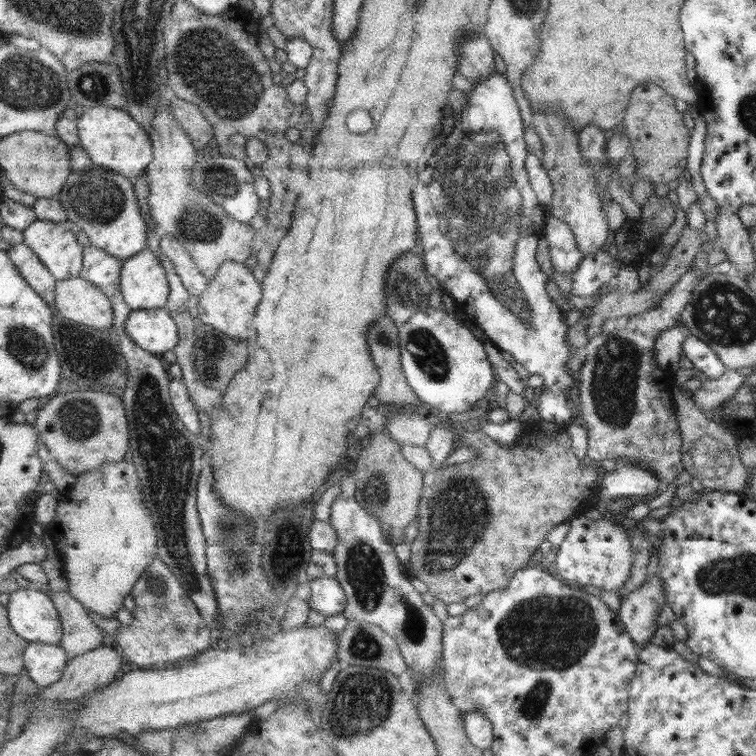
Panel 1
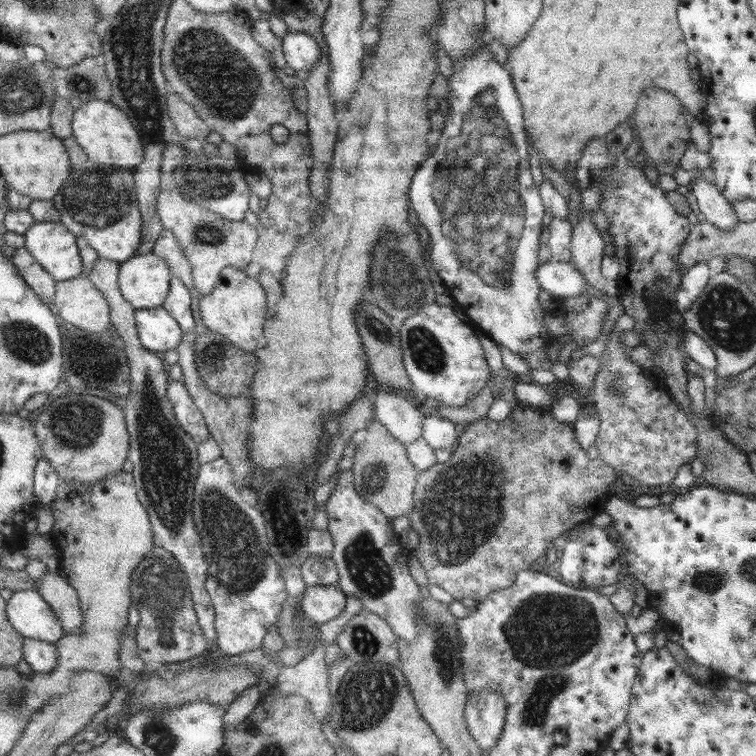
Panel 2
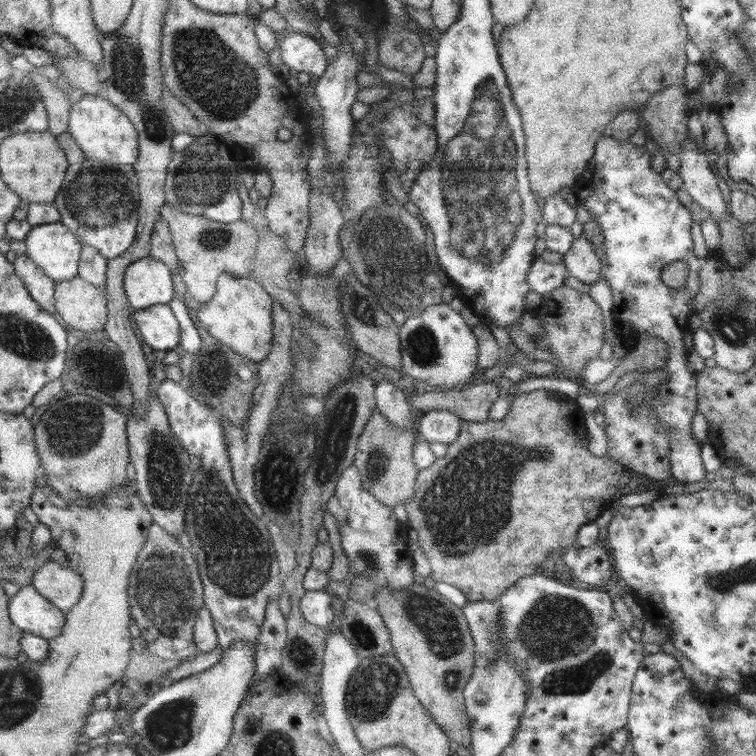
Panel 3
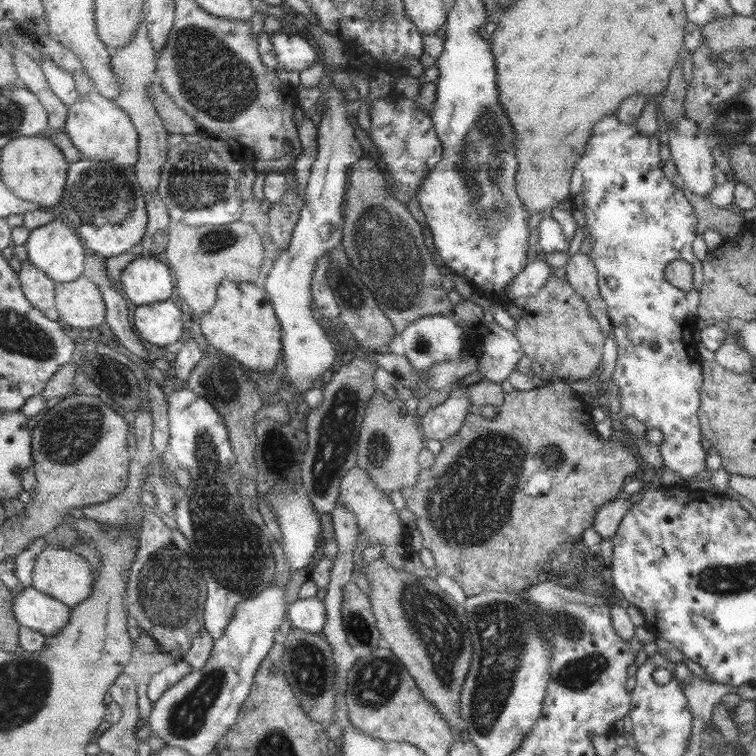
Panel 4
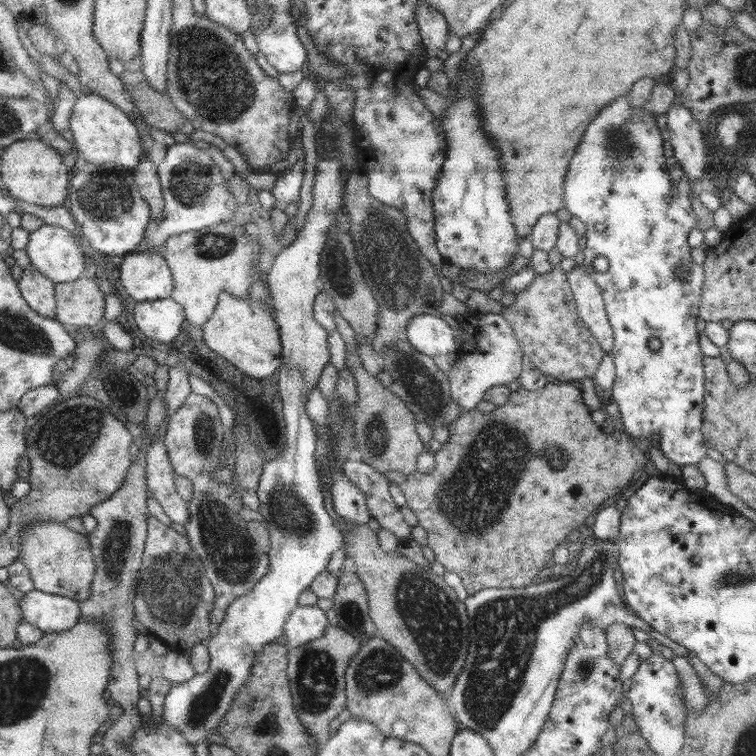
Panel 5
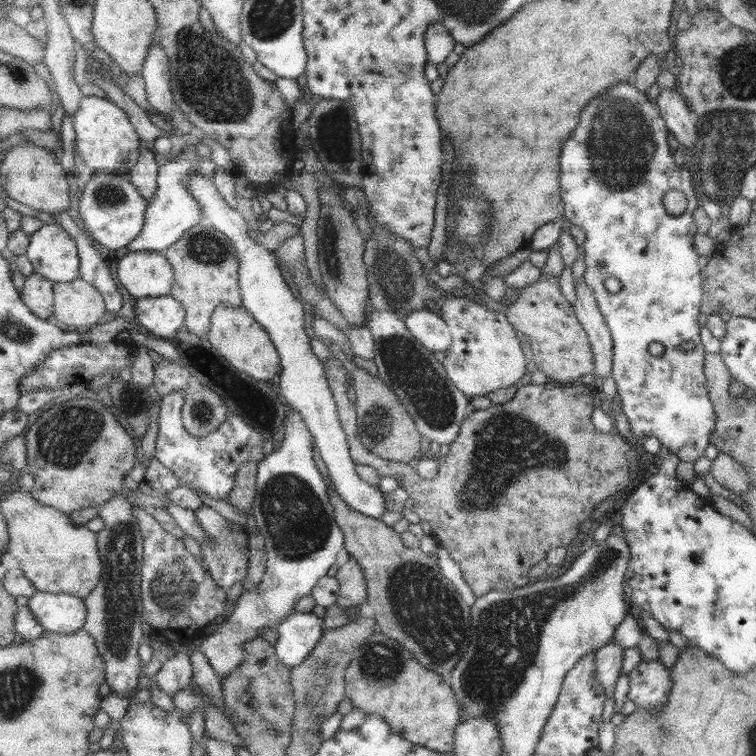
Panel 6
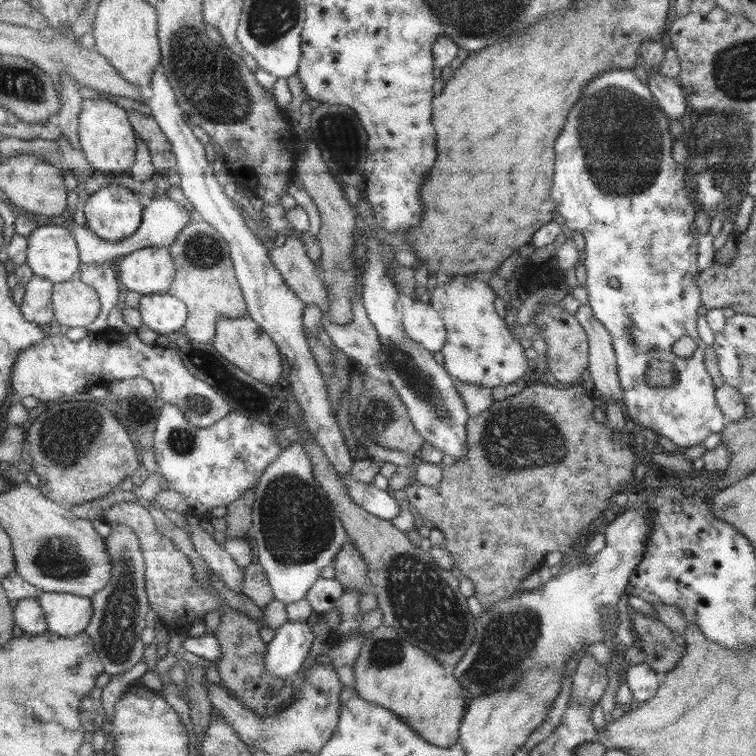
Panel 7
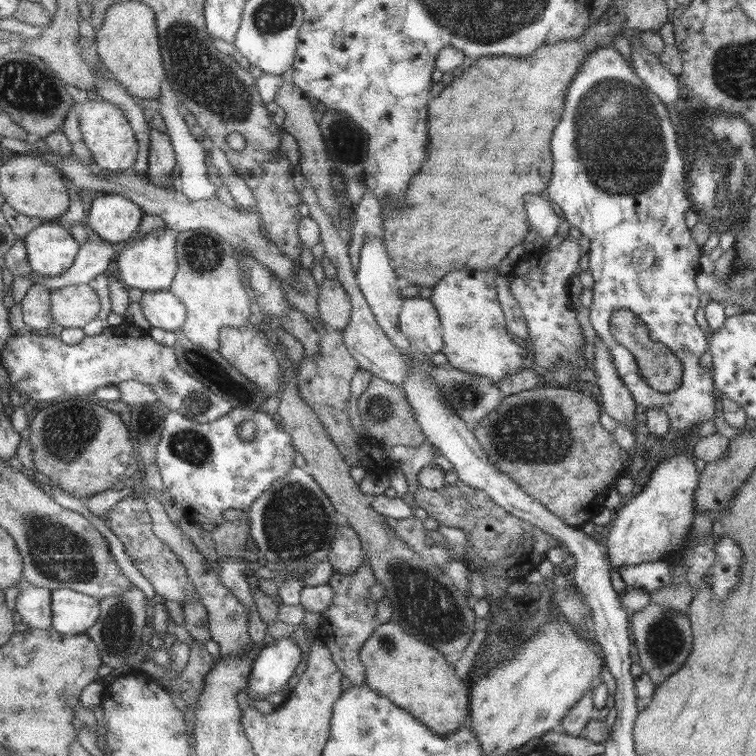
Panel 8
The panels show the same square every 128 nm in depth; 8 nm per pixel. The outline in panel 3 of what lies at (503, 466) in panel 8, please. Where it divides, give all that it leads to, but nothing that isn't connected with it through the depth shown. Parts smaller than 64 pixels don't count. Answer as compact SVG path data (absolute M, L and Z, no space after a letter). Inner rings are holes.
M555 391L514 392L503 418L464 421L462 431L449 445L447 455L437 459L431 468L420 471L415 497L407 501L405 510L408 527L418 533L418 544L430 562L431 578L435 583L453 585L461 590L468 602L496 601L507 588L531 576L545 560L547 552L562 552L572 547L579 526L593 522L609 507L624 468L605 453L594 456L589 452L583 414L574 399ZM541 478L543 484L549 484L549 492L545 494L543 490L543 496L539 498Z

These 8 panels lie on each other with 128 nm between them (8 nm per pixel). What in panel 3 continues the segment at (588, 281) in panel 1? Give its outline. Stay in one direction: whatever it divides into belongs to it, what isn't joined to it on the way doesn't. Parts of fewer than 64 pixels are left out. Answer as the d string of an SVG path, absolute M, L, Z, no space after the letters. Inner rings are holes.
M540 258L535 259L535 262L531 263L530 270L527 271L527 285L530 286L531 292L543 295L551 292L551 289L563 285L566 275L567 272L563 262L551 264Z

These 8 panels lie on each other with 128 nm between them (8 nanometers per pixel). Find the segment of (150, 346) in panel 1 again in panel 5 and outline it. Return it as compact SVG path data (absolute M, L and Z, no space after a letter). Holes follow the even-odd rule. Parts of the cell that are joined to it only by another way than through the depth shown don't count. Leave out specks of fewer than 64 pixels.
M173 297L137 302L134 320L137 328L147 338L157 342L173 342L187 321L182 304Z

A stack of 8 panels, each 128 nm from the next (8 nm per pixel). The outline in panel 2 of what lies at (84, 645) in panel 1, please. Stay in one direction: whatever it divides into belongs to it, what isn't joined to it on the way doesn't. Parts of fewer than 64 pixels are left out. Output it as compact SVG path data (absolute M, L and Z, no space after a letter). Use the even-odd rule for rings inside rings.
M46 572L36 589L58 614L64 632L78 635L83 631L81 628L83 616L80 596L66 575L61 572L59 574Z

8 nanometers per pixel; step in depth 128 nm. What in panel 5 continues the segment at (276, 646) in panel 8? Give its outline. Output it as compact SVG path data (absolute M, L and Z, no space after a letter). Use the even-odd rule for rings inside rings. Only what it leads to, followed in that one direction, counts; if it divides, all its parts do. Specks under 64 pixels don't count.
M298 606L284 628L288 649L299 649L325 635L330 624L326 612L317 606Z

